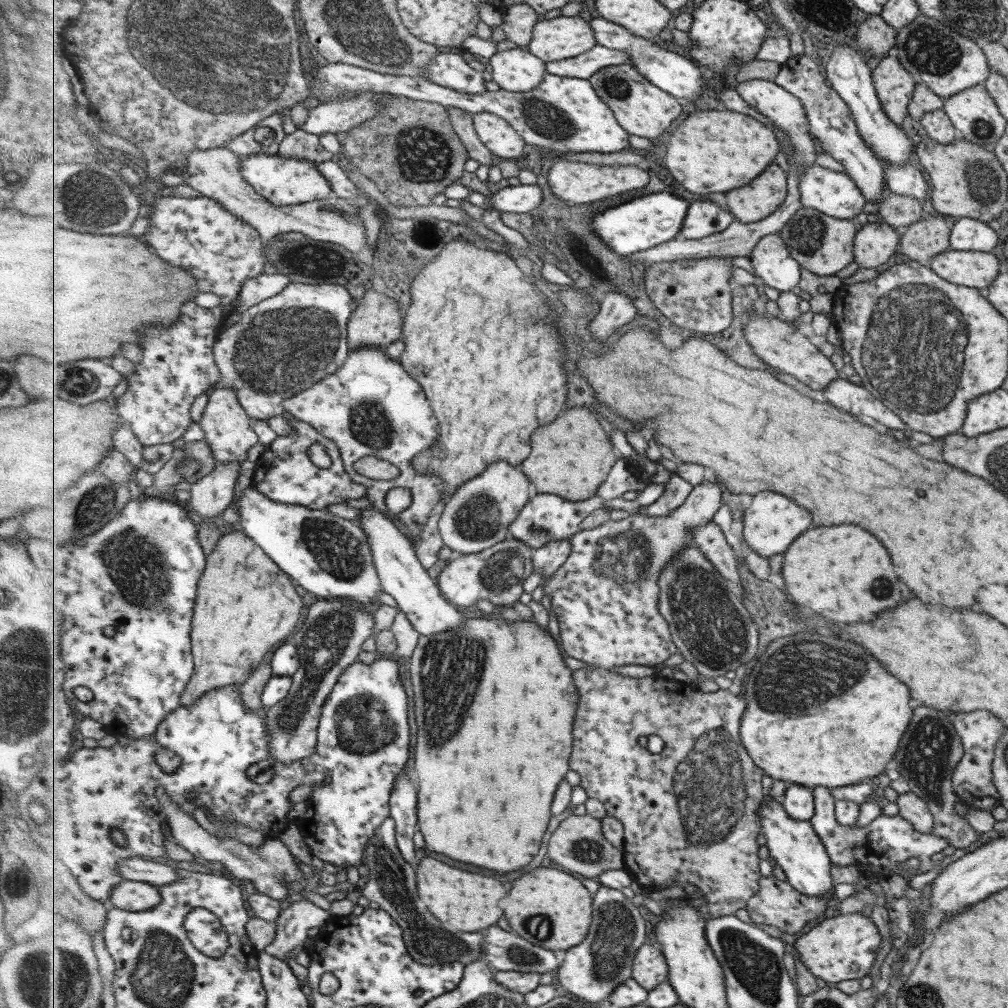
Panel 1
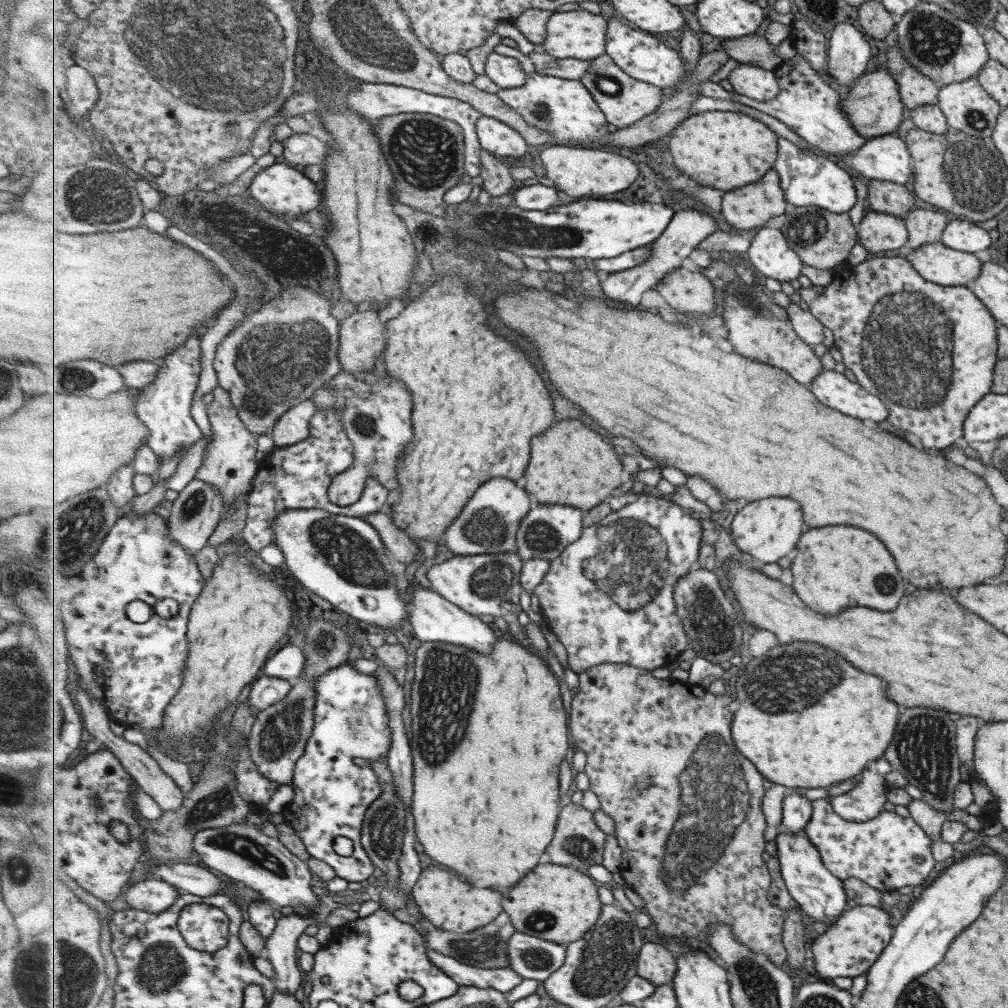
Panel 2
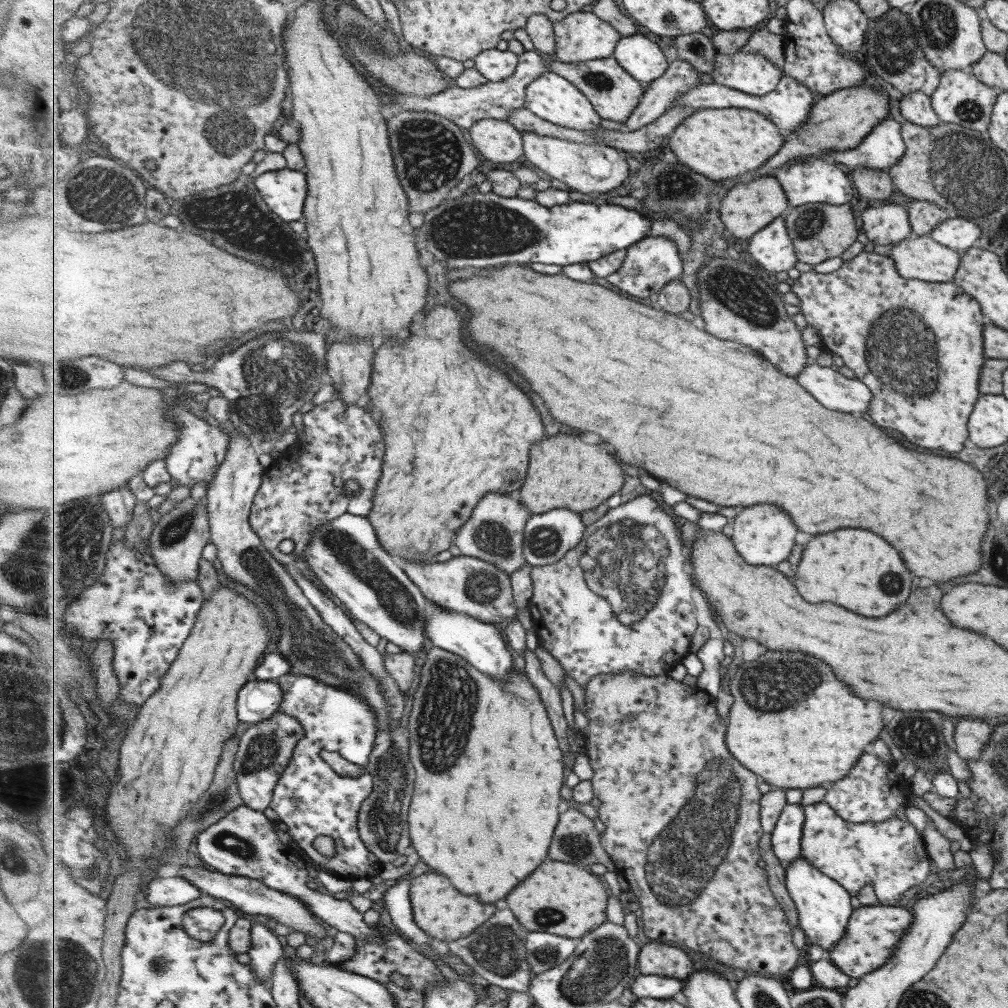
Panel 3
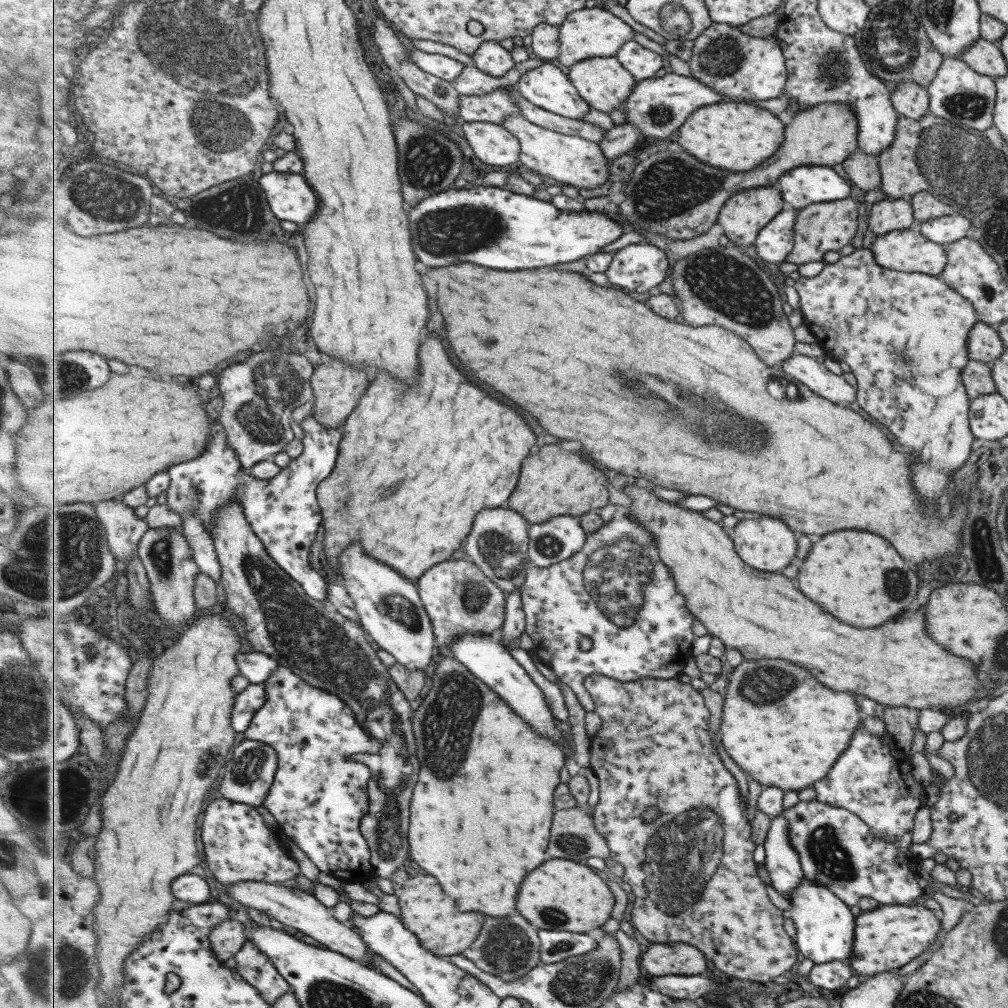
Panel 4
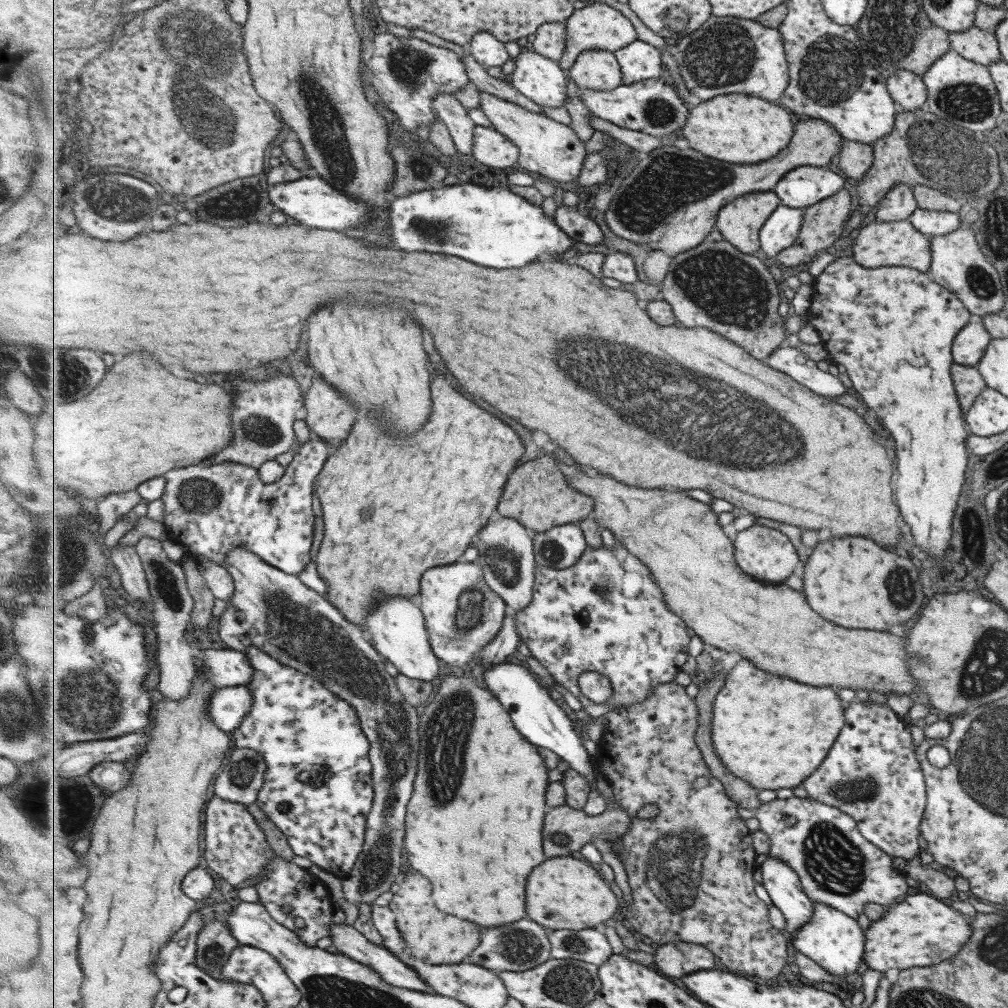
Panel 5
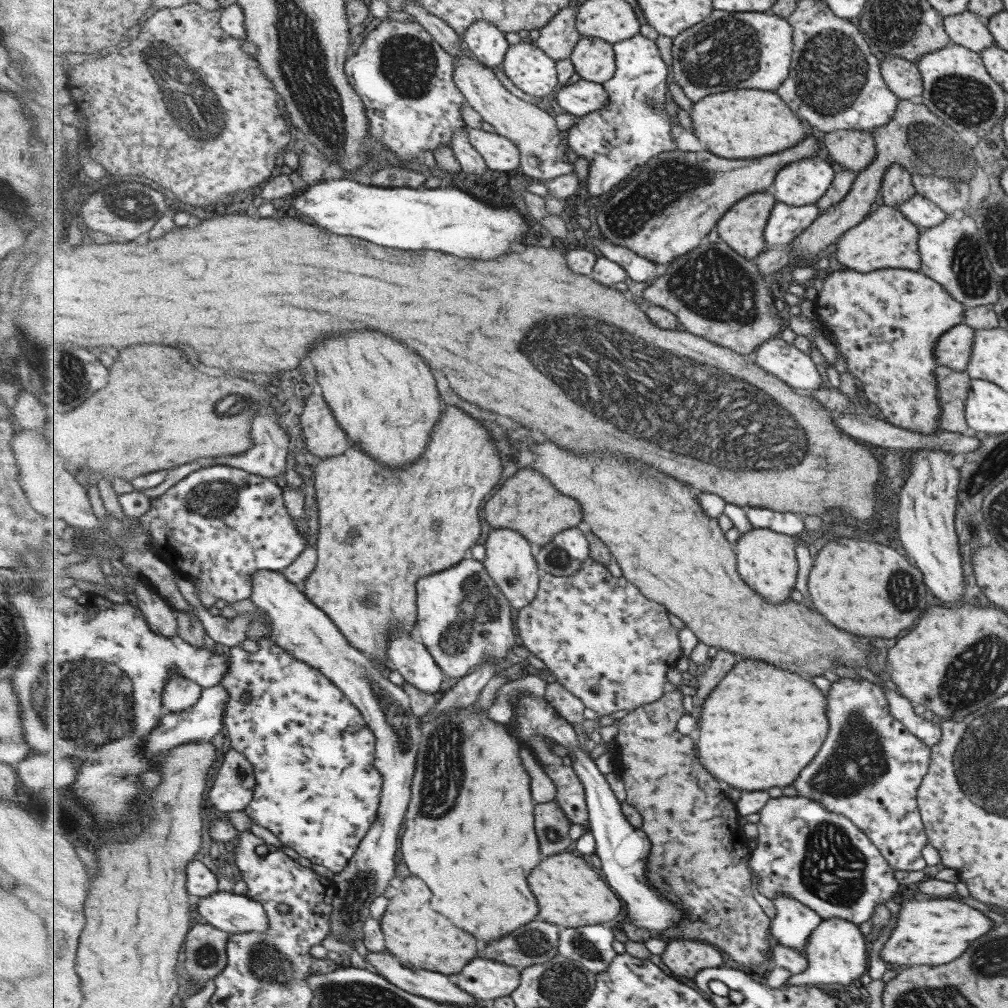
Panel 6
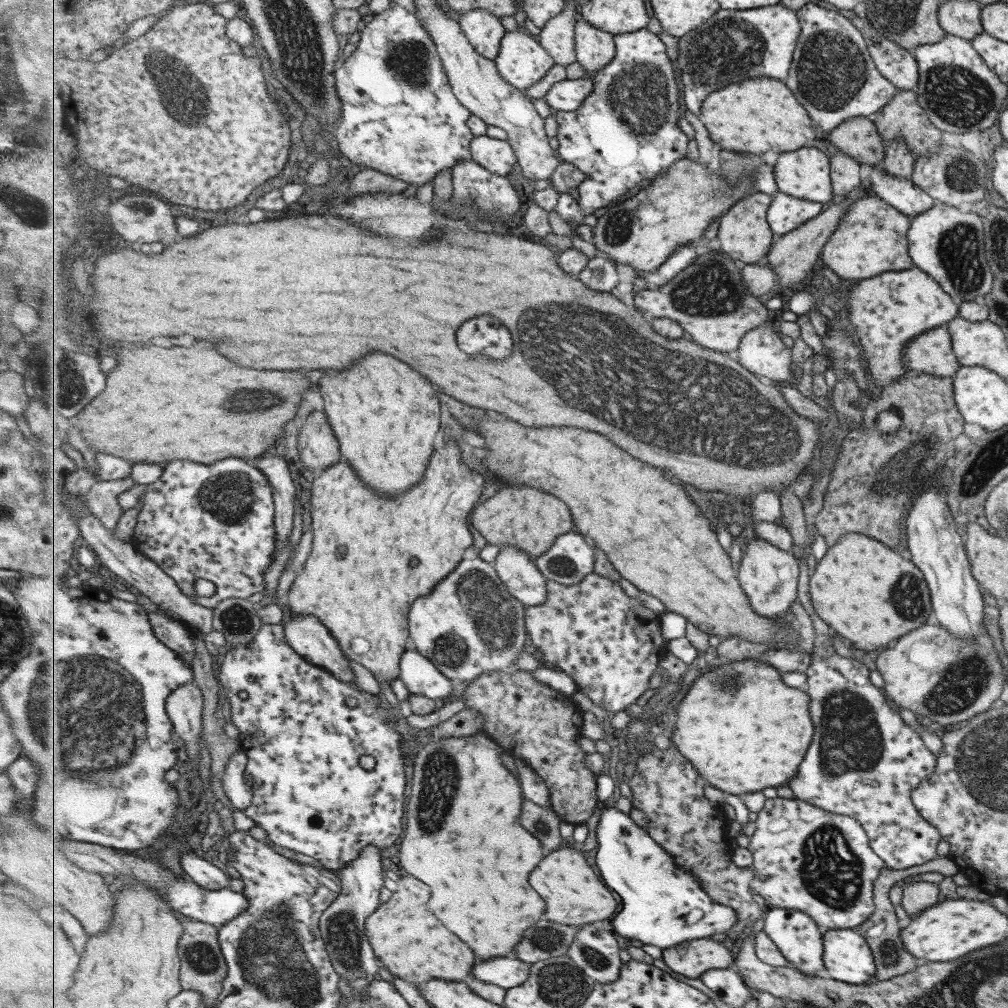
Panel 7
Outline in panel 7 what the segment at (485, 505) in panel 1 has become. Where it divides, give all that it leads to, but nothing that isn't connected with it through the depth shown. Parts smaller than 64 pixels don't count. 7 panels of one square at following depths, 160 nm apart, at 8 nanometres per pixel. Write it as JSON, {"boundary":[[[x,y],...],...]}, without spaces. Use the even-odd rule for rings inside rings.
{"boundary":[[[507,545],[499,550],[493,565],[511,594],[524,605],[539,606],[549,597],[549,580],[527,551]]]}

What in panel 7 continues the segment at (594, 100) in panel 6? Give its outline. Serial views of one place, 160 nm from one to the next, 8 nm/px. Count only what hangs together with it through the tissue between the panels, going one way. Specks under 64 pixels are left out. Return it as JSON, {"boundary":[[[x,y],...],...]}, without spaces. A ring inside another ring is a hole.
{"boundary":[[[585,76],[567,79],[551,87],[545,97],[548,106],[563,112],[575,112],[595,90],[594,82]]]}

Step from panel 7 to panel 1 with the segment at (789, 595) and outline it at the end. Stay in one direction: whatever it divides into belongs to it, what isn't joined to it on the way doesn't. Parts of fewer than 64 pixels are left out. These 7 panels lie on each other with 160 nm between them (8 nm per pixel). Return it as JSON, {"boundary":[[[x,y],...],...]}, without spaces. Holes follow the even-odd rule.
{"boundary":[[[775,492],[754,495],[751,506],[744,511],[743,516],[745,548],[756,550],[768,559],[774,554],[785,552],[803,532],[811,528],[811,512],[795,504],[791,498]]]}

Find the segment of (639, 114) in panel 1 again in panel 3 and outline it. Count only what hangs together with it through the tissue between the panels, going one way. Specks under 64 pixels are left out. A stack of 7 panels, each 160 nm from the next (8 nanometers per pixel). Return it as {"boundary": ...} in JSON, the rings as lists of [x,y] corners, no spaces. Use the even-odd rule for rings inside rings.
{"boundary":[[[545,56],[545,60],[551,72],[570,79],[579,90],[583,91],[583,94],[589,97],[589,102],[597,109],[602,119],[619,123],[627,122],[634,114],[634,110],[638,108],[647,89],[639,79],[633,78],[614,56],[587,62],[571,62],[571,64],[551,56]]]}

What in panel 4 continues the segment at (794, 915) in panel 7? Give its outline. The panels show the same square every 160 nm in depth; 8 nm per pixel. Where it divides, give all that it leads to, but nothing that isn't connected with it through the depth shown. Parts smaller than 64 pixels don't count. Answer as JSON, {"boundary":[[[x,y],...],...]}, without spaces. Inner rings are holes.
{"boundary":[[[783,815],[772,820],[765,848],[765,866],[770,872],[773,888],[780,894],[783,904],[790,905],[793,890],[806,878],[801,855],[790,839],[790,820]]]}

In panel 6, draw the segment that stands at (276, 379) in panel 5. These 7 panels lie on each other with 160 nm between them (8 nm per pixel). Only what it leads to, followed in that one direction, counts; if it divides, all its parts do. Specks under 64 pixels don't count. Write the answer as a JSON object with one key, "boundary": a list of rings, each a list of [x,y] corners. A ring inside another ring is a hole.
{"boundary":[[[267,406],[267,410],[261,410],[263,413],[257,413],[255,420],[252,422],[253,440],[254,445],[252,449],[246,450],[243,454],[226,456],[226,457],[211,457],[202,458],[186,465],[181,465],[170,469],[167,473],[166,480],[161,483],[161,486],[157,488],[150,488],[149,490],[138,490],[142,494],[145,494],[148,498],[159,498],[162,494],[165,494],[172,486],[175,486],[180,480],[183,480],[186,476],[189,476],[192,472],[197,472],[202,468],[209,468],[210,466],[232,466],[233,468],[239,468],[246,470],[247,472],[258,474],[271,480],[276,480],[279,477],[283,477],[285,470],[289,468],[287,464],[287,452],[289,452],[289,444],[291,444],[291,436],[281,428],[281,424],[277,422],[279,415],[276,415],[272,406]]]}

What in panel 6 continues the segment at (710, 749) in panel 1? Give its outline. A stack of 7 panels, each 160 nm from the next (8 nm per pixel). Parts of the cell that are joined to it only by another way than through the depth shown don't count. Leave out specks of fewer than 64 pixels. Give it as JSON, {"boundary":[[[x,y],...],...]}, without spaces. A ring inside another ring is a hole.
{"boundary":[[[670,687],[655,702],[641,706],[627,713],[616,723],[618,733],[613,742],[618,745],[618,753],[613,758],[618,763],[615,771],[625,783],[627,802],[643,814],[641,827],[651,839],[649,856],[649,877],[667,894],[679,898],[686,907],[686,920],[679,924],[683,939],[710,943],[719,948],[729,961],[742,964],[762,973],[774,949],[772,921],[753,896],[751,867],[747,866],[752,856],[749,840],[739,822],[740,812],[736,802],[725,791],[716,776],[713,776],[697,758],[693,734],[681,734],[677,730],[679,718],[685,716],[685,704],[681,690]]]}

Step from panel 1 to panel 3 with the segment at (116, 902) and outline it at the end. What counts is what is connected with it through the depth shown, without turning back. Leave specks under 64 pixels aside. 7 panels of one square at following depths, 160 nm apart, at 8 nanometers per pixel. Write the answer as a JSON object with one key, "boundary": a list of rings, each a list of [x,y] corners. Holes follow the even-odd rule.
{"boundary":[[[182,876],[157,877],[144,890],[145,899],[154,907],[182,906],[203,895],[194,884]]]}

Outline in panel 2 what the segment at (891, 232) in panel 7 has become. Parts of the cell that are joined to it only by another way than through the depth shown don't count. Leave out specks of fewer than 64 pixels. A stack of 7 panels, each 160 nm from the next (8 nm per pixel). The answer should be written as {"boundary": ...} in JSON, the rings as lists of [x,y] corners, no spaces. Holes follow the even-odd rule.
{"boundary":[[[939,241],[902,254],[925,282],[941,286],[967,285],[979,277],[982,265],[973,253],[947,248]]]}

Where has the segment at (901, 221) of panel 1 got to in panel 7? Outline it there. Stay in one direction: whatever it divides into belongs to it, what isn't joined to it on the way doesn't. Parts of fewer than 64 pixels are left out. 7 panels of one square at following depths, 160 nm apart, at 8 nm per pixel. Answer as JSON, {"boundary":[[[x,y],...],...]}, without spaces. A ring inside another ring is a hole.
{"boundary":[[[853,117],[830,130],[829,143],[863,165],[875,166],[883,160],[885,144],[871,117]]]}

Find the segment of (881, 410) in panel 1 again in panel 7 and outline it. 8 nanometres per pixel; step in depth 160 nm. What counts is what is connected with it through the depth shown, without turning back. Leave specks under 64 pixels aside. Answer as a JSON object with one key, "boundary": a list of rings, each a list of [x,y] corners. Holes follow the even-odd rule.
{"boundary":[[[775,324],[758,326],[743,337],[738,361],[769,381],[792,382],[793,350],[783,344]]]}

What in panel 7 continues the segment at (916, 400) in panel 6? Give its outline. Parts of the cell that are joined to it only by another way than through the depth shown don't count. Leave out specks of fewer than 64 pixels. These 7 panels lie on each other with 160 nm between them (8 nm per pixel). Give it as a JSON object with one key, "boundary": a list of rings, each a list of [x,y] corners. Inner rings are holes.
{"boundary":[[[915,266],[889,271],[866,281],[853,282],[843,296],[851,332],[863,347],[867,374],[877,386],[889,386],[910,375],[902,363],[904,346],[924,330],[947,324],[957,315],[958,305],[931,276]]]}

